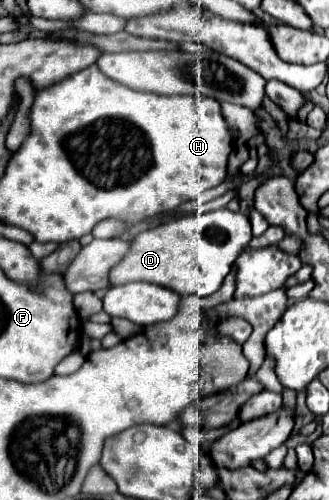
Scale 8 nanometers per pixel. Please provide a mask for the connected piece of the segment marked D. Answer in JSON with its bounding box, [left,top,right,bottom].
[110,209,252,297]

